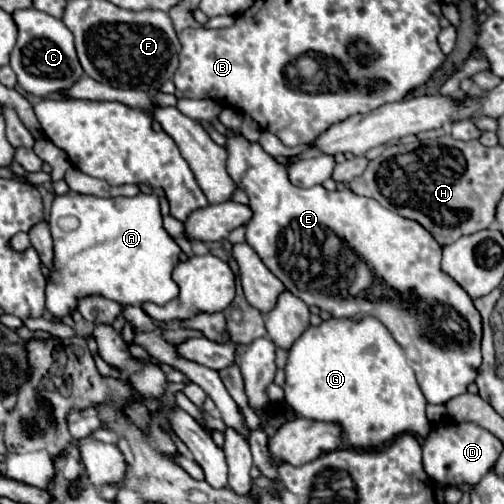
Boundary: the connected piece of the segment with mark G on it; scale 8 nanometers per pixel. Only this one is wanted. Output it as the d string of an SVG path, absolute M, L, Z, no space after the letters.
M362 317L360 321L326 319L318 327L310 325L288 351L284 395L286 403L298 415L340 425L342 443L352 449L380 449L398 435L412 433L426 437L430 429L430 421L426 417L426 397L416 383L414 369L408 365L404 349L376 317Z

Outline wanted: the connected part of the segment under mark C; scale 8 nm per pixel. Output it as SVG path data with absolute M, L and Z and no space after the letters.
M34 7L14 11L12 19L18 25L18 41L10 53L10 67L14 69L24 91L34 95L58 93L60 89L68 89L68 85L72 85L72 81L84 73L76 57L74 35L60 19Z

